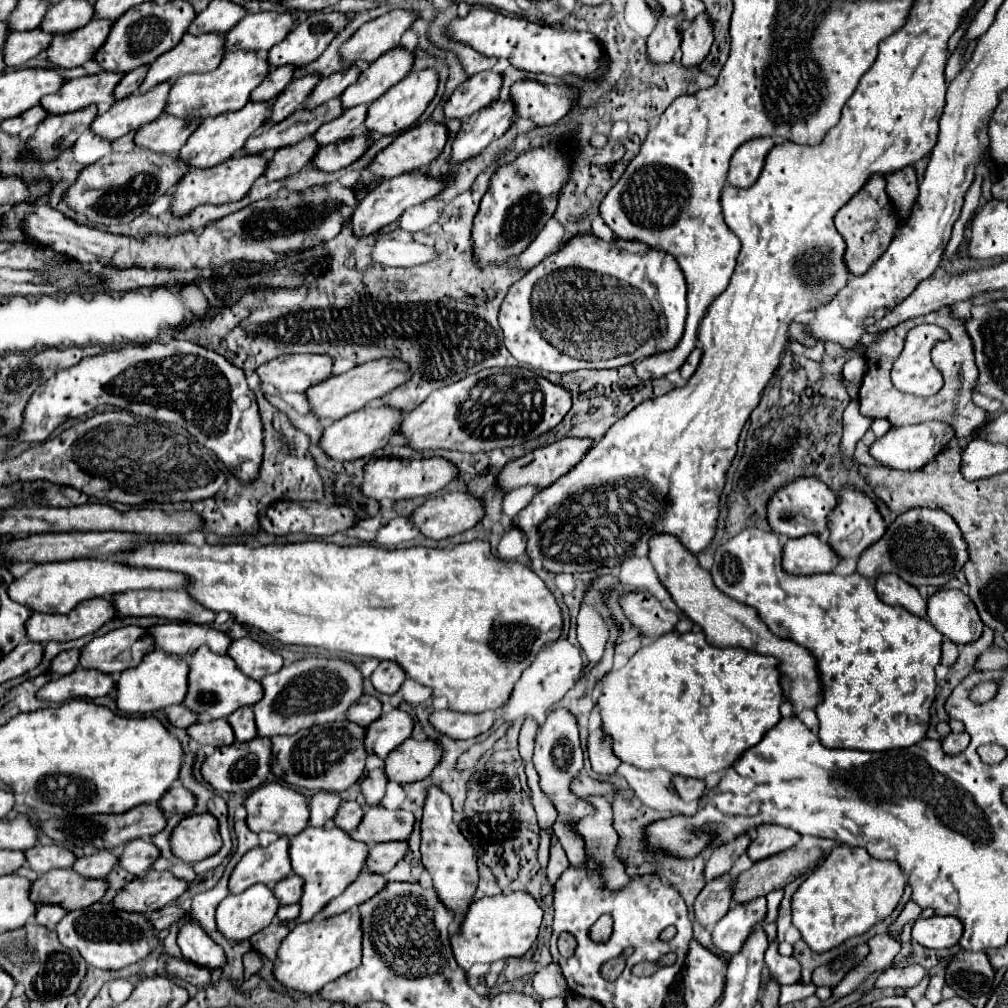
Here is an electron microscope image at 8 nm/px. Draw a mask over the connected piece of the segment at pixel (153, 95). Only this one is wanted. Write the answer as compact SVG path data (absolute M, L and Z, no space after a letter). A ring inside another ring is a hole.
M161 82L147 92L135 92L119 102L115 102L105 114L97 116L91 124L93 134L103 136L107 140L117 140L131 130L137 130L163 112L167 106L167 96L171 90L171 82Z

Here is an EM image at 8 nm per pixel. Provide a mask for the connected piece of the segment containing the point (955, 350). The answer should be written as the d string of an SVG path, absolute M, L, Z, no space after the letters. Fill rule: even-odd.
M943 306L943 308L939 308L939 312L931 312L927 316L909 320L907 324L899 324L899 328L891 328L891 332L885 332L873 344L867 344L865 346L867 370L865 370L861 388L859 388L861 414L865 414L869 418L885 418L893 426L921 424L921 422L929 422L929 420L939 420L939 422L945 422L945 424L953 426L955 432L957 432L957 438L979 436L989 420L987 420L987 412L973 402L973 394L975 394L975 386L977 386L977 366L975 366L975 356L973 356L973 342L967 336L965 322L967 322L965 318L955 318L951 314L949 306ZM923 322L937 324L937 326L945 328L951 334L951 338L947 342L935 342L935 346L931 350L933 366L941 372L945 384L939 390L939 394L929 396L929 398L901 394L897 388L893 388L891 378L889 378L893 358L897 358L901 354L903 340L905 340L907 332L913 326L923 324Z

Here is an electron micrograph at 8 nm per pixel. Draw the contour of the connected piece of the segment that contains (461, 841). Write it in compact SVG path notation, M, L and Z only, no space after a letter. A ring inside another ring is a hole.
M439 788L427 790L423 820L421 820L421 856L423 856L423 866L433 878L433 888L439 900L447 910L455 912L455 920L449 928L451 934L455 934L463 924L469 904L473 902L473 894L479 886L479 870L477 870L475 850L471 848L467 838L461 834L461 830L453 822L451 798Z

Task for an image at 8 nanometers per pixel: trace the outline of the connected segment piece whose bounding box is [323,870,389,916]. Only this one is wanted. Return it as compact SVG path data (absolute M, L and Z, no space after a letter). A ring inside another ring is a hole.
M363 870L359 874L359 880L355 880L355 884L351 884L351 888L347 888L347 892L343 892L343 896L339 896L339 900L333 900L331 904L327 904L327 910L323 910L323 912L327 916L347 912L347 910L351 910L351 906L359 906L359 904L371 900L375 894L385 890L387 884L389 884L389 880L385 876Z

